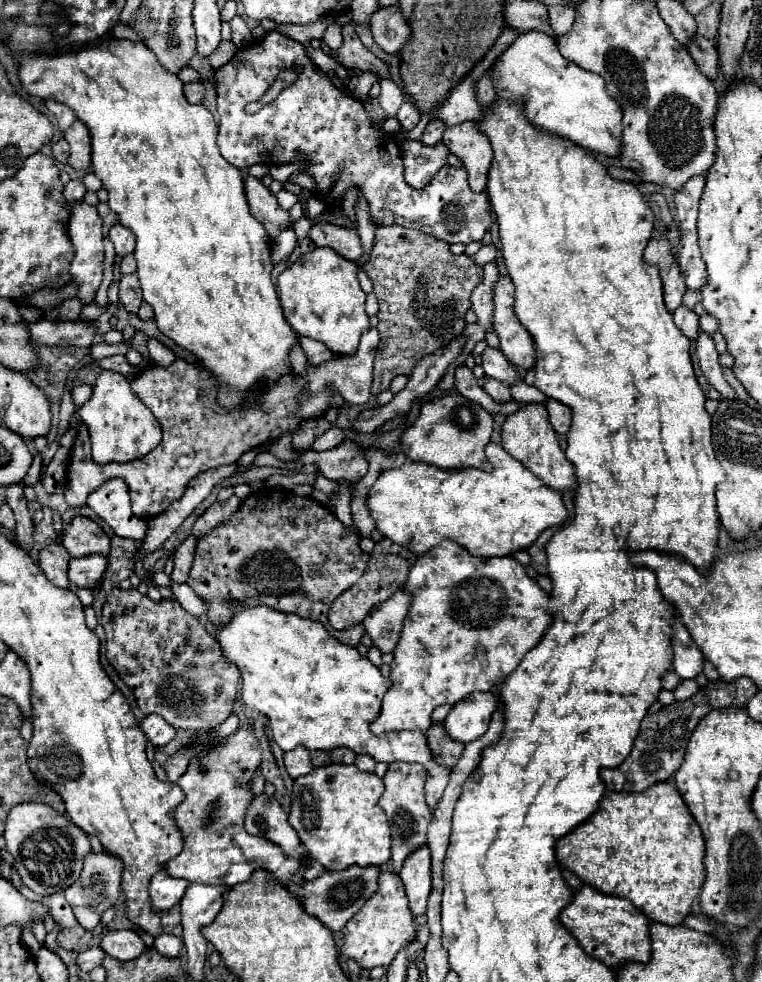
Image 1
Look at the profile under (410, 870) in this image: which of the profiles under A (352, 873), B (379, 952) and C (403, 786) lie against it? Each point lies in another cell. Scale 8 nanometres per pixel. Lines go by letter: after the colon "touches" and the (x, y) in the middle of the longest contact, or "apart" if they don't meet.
A: apart
B: touches (406, 894)
C: touches (409, 855)

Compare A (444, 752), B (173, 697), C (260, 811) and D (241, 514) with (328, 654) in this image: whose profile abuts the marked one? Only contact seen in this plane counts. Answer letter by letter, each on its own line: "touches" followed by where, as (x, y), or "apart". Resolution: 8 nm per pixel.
A: touches (431, 754)
B: touches (231, 662)
C: apart
D: touches (287, 613)

